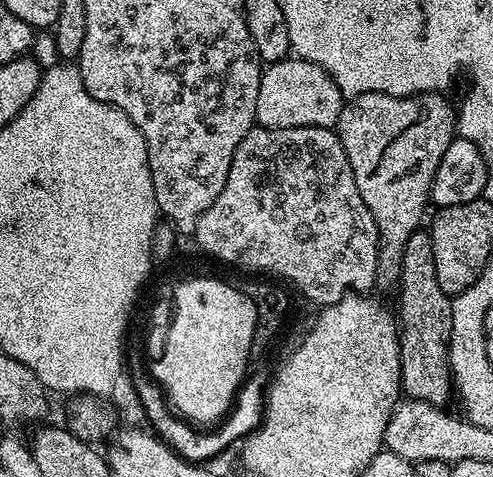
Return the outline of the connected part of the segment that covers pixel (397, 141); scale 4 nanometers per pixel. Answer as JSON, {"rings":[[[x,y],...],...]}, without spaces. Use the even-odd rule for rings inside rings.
{"rings":[[[366,92],[360,96],[356,96],[347,100],[344,109],[340,112],[339,119],[336,124],[336,130],[339,135],[343,150],[346,151],[347,158],[350,159],[351,170],[354,171],[354,181],[358,186],[358,193],[362,196],[362,201],[366,204],[367,210],[374,216],[375,226],[379,231],[379,249],[378,249],[378,267],[375,268],[375,288],[382,291],[392,292],[397,288],[401,277],[402,254],[405,251],[405,245],[410,235],[419,230],[419,225],[426,207],[431,198],[433,177],[438,169],[438,164],[442,161],[442,156],[446,153],[447,147],[452,140],[455,140],[455,124],[456,114],[455,106],[450,105],[445,99],[445,94],[439,93],[420,93],[417,96],[394,96],[386,95],[385,92]]]}

